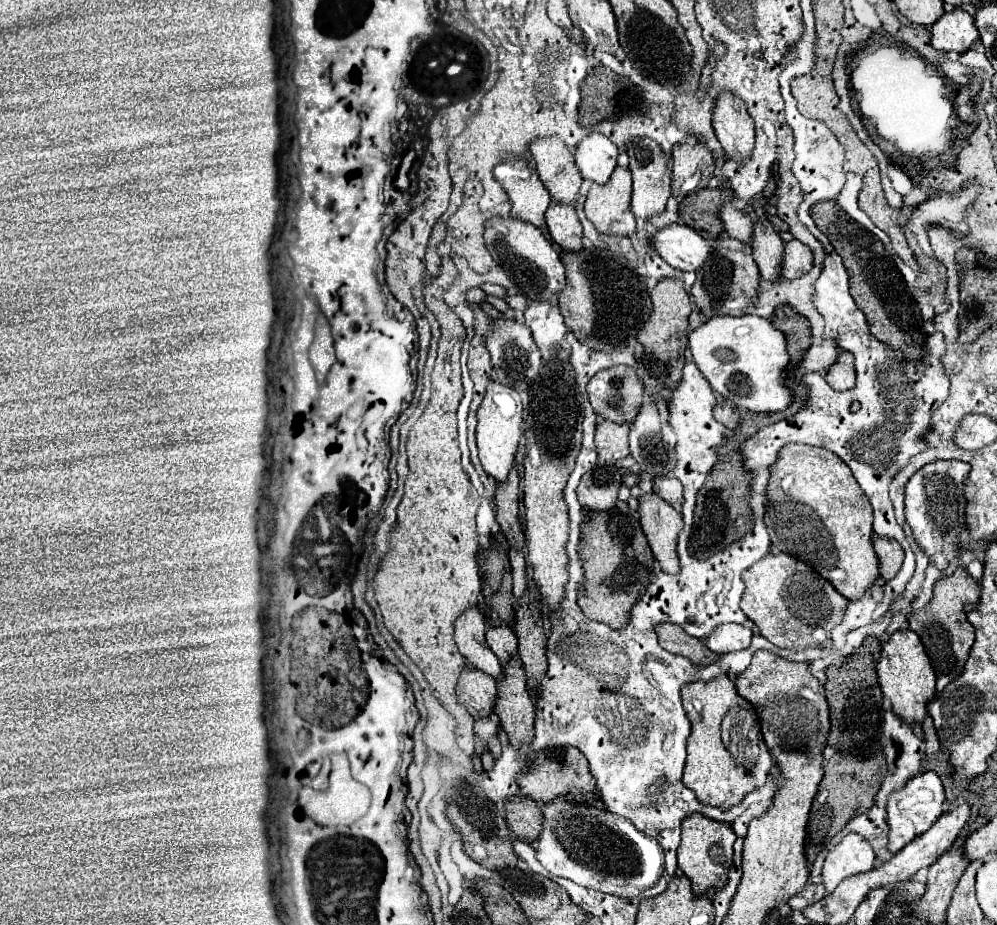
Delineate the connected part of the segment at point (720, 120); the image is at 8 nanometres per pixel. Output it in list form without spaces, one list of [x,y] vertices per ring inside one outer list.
[[[724,92],[716,100],[712,124],[726,156],[734,162],[748,162],[756,136],[754,120],[746,112],[744,102],[738,96]]]

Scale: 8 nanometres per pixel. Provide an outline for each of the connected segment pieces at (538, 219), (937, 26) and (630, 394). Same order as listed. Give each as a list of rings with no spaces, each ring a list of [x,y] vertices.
[[[506,160],[494,168],[494,176],[506,188],[512,202],[512,216],[546,228],[544,212],[550,206],[550,194],[540,182],[536,170],[526,160]]]
[[[956,8],[954,12],[946,12],[932,26],[932,46],[936,50],[944,50],[944,52],[954,50],[962,54],[970,50],[978,38],[980,34],[978,28],[974,26],[974,18],[962,8]]]
[[[614,366],[588,382],[588,398],[602,420],[630,424],[644,402],[644,386],[632,368]]]

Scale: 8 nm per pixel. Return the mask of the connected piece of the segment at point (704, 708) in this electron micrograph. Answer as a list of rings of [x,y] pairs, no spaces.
[[[720,674],[706,684],[686,684],[682,688],[682,704],[692,722],[682,782],[696,794],[698,802],[726,810],[762,788],[768,780],[772,758],[760,734],[756,710],[736,692],[732,680]]]

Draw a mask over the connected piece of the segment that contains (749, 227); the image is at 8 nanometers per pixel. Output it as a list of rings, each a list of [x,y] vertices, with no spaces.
[[[724,206],[720,210],[720,218],[724,222],[724,228],[726,228],[728,236],[732,236],[732,238],[736,238],[744,244],[750,244],[752,230],[754,230],[754,220],[748,214],[736,210],[734,206]]]

